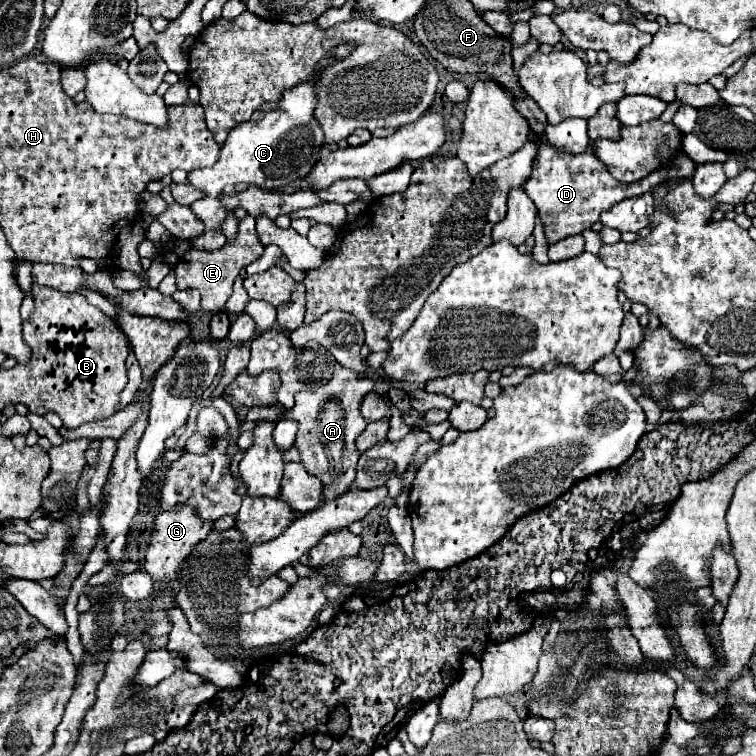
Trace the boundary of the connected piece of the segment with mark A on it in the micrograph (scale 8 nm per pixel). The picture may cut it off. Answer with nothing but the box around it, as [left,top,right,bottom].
[284,368,376,502]

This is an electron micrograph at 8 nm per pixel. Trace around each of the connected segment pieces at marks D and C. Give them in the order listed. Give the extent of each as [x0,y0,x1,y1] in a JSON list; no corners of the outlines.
[[524,144,666,244],[188,84,324,232]]

